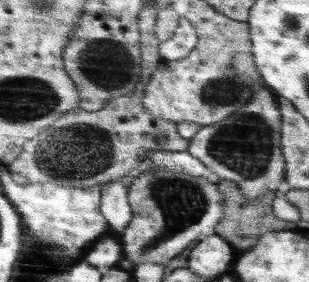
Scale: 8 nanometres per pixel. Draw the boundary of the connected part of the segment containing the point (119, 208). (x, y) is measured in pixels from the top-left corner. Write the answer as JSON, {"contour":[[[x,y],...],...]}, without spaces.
{"contour":[[[123,180],[103,185],[99,208],[111,231],[121,235],[133,218],[131,205],[128,203],[127,188]]]}

